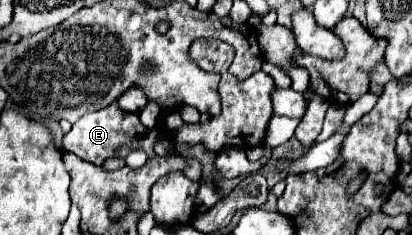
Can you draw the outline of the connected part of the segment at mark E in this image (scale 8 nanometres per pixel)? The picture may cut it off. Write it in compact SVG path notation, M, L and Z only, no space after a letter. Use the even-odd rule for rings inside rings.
M117 102L113 106L107 106L105 110L97 110L93 114L85 114L79 118L71 132L63 136L63 146L65 150L73 152L75 156L93 162L93 164L103 164L107 156L117 156L117 150L123 146L129 146L133 142L139 142L143 136L139 136L139 114L135 112L125 112L119 108Z

